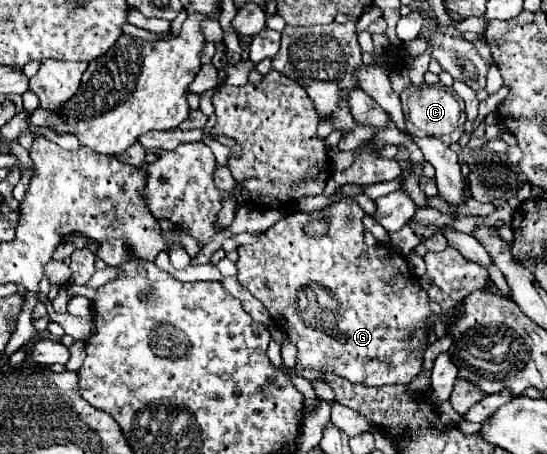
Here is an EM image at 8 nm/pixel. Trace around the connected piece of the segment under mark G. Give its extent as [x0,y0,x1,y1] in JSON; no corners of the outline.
[237,198,431,386]

